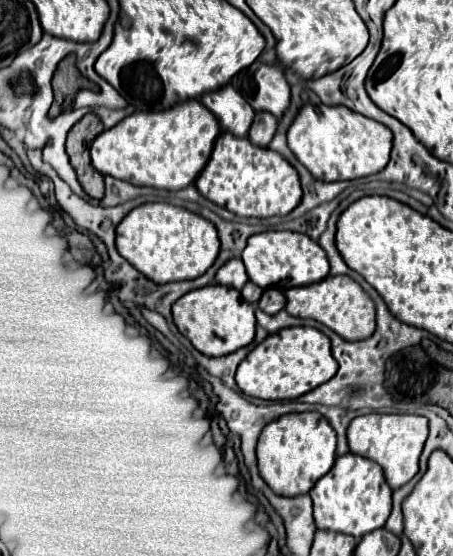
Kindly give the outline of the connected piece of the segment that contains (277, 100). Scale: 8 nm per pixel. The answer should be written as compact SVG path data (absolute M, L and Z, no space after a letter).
M262 63L254 73L256 91L248 99L254 111L268 111L276 117L282 117L290 107L290 85L284 77L284 69L280 65Z

